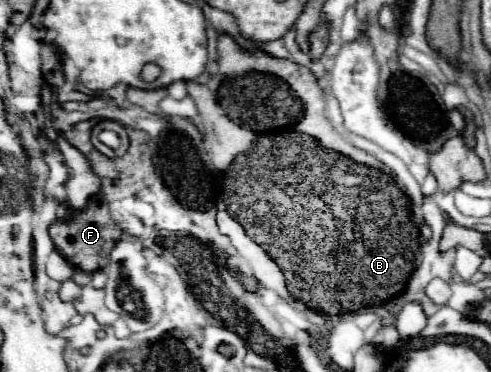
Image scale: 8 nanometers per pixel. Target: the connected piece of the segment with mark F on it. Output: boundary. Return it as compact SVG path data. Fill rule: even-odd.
M90 206L88 210L76 212L72 216L72 220L50 226L50 236L52 236L52 242L56 244L56 248L68 258L68 262L72 266L86 270L86 272L96 272L106 266L110 250L122 238L122 230L110 218L110 212L92 212L92 206Z

